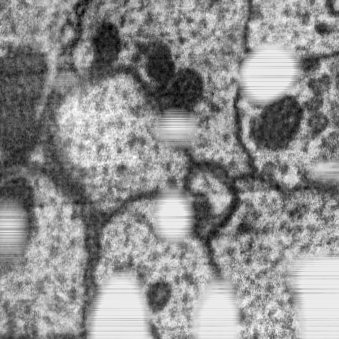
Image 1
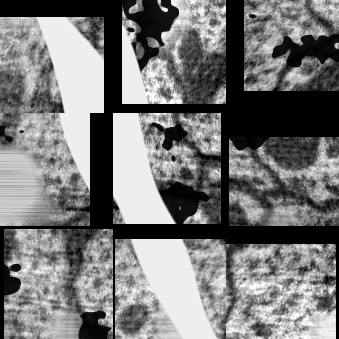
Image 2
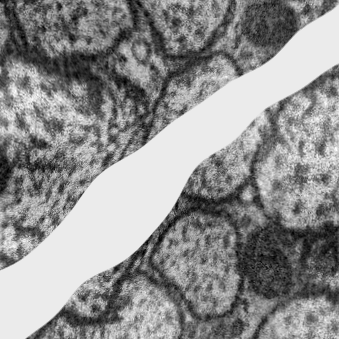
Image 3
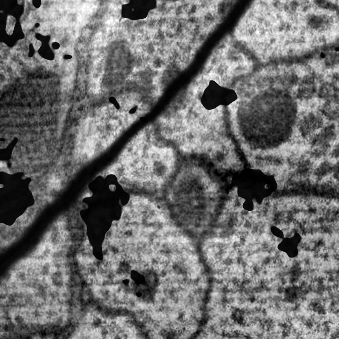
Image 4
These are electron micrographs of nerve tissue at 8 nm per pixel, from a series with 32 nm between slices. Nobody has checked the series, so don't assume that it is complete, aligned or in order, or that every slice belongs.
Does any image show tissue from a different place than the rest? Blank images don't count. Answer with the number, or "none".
3

